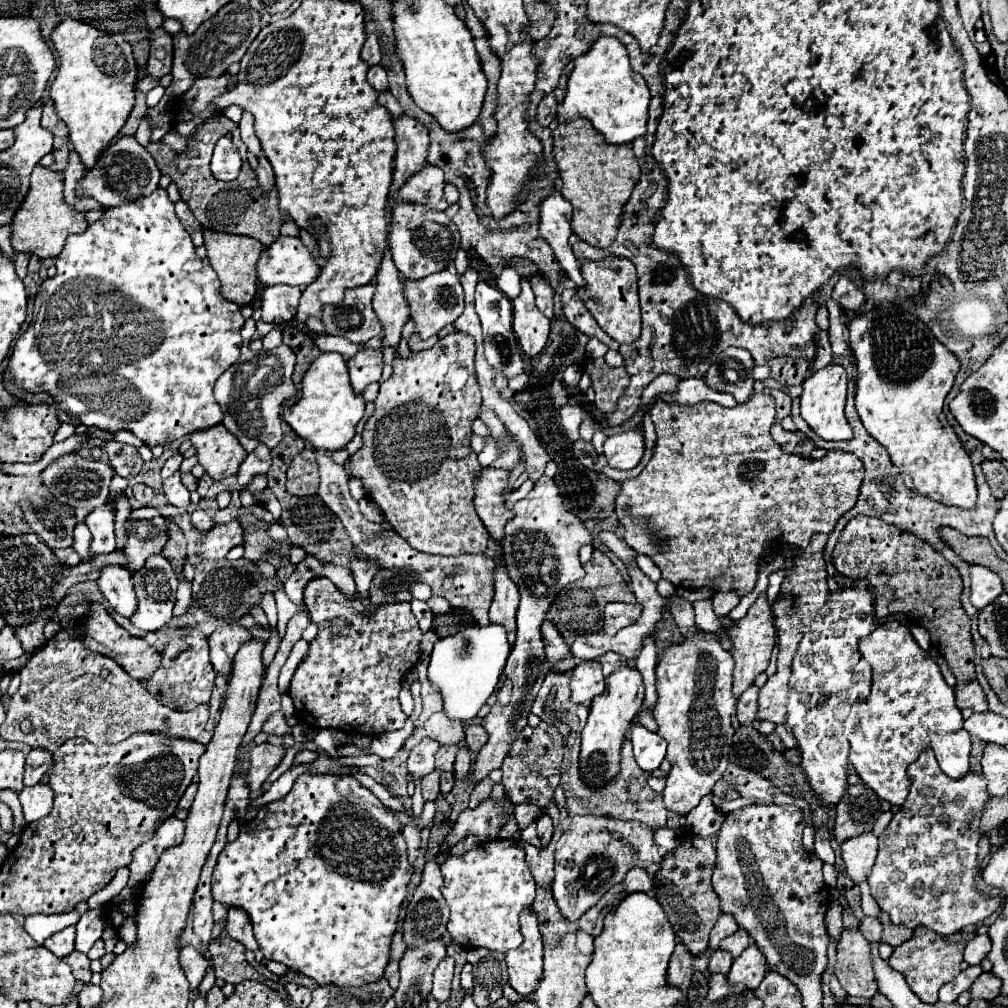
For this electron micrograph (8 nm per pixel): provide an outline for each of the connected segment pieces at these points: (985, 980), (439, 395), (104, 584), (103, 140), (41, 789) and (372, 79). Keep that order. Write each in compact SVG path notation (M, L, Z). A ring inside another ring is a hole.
M982 972L978 980L970 988L972 998L982 998L982 1000L992 1000L1000 994L1000 980L992 972Z
M452 332L448 334L446 338L438 340L430 350L424 350L424 352L418 352L418 354L410 354L410 358L400 358L396 356L394 358L394 364L392 364L392 376L380 386L380 392L378 392L378 398L374 402L374 414L368 418L366 426L364 426L364 432L362 432L362 448L350 456L348 464L344 466L350 474L350 478L358 478L362 480L364 484L364 492L370 500L374 500L378 504L378 508L384 512L386 520L392 524L392 528L416 550L422 550L422 552L428 552L428 554L484 554L486 552L486 546L488 546L488 540L490 540L490 534L486 532L486 526L482 524L482 520L478 518L476 510L474 510L474 488L472 488L472 482L476 478L476 472L480 468L478 464L478 458L476 458L476 452L472 452L470 444L468 444L468 436L472 434L470 430L470 422L478 416L478 408L480 408L480 388L478 388L478 382L476 382L476 374L474 374L474 338L468 336L468 334L462 334L462 332Z
M110 564L110 566L100 568L98 588L118 614L122 614L126 618L130 618L134 614L136 596L134 596L130 572L124 566Z
M66 16L50 34L60 56L58 74L50 86L50 98L58 116L70 128L70 142L80 154L86 168L92 168L102 150L112 144L112 138L124 126L134 108L134 90L138 70L132 48L122 36L112 36L94 26Z
M36 784L36 786L22 788L22 792L18 792L18 798L24 810L24 820L36 822L46 814L50 814L54 792L46 784Z
M376 64L376 66L370 66L368 70L368 84L376 90L376 92L382 92L382 90L388 90L388 80L386 80L386 70Z

